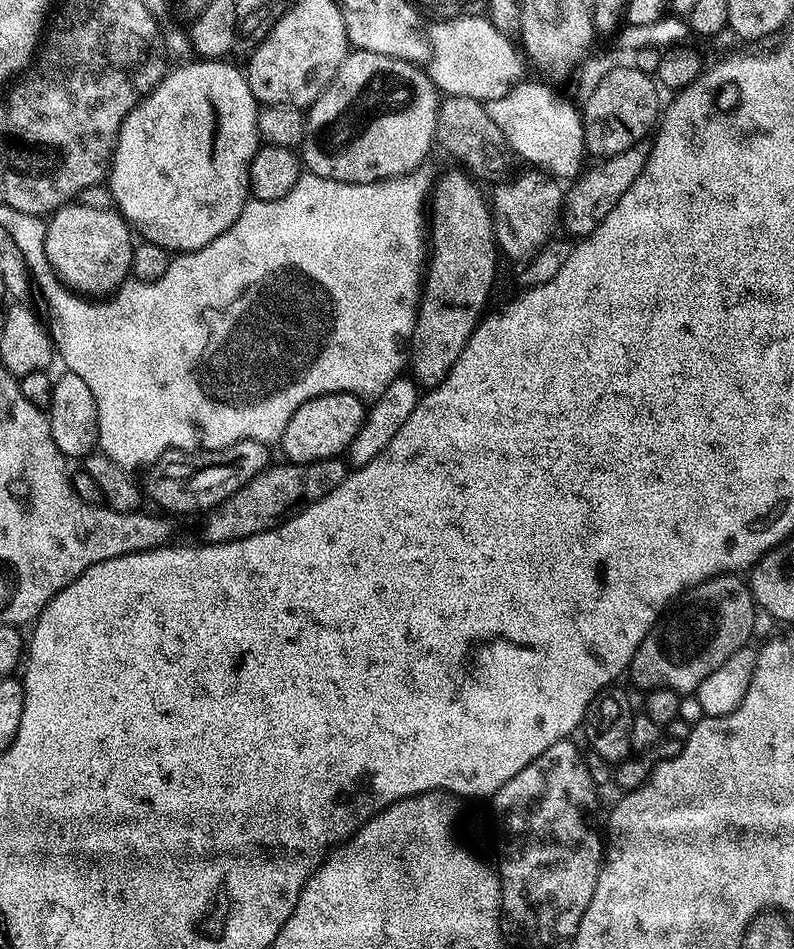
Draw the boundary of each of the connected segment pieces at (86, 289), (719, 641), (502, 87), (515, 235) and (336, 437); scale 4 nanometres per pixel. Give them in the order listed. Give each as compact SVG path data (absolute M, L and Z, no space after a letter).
M69 202L47 217L44 256L57 279L72 292L84 298L104 298L129 279L134 247L131 235L124 217L111 207L95 209Z
M736 574L715 576L684 593L675 605L677 608L673 607L657 623L634 654L630 676L632 672L632 680L638 687L643 690L668 688L679 694L695 693L704 678L753 639L757 606L751 587L740 579Z
M461 14L452 16L448 20L437 19L432 29L427 29L426 39L429 46L426 71L428 77L436 85L444 96L465 96L481 102L497 100L506 95L512 85L521 79L526 68L525 57L521 51L512 46L509 37L498 31L488 19L487 15L472 16L473 14Z
M528 170L505 184L500 184L490 192L490 211L494 217L494 231L499 251L504 252L512 260L519 262L529 261L541 248L553 239L552 231L558 228L562 220L562 209L564 206L565 189L557 177L544 170Z
M331 392L310 398L290 414L286 430L278 437L284 451L283 459L294 464L309 464L319 460L340 458L354 442L366 415L365 401L354 394Z

